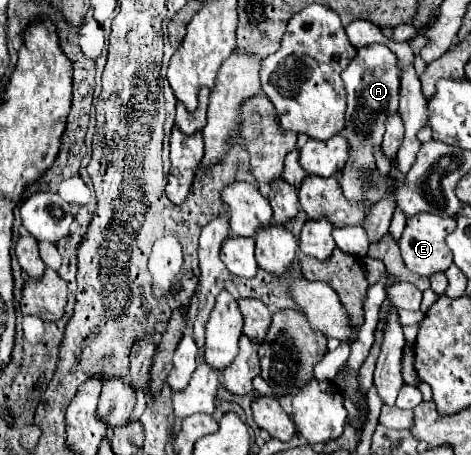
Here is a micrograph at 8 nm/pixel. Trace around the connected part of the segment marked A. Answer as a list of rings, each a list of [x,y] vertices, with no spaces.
[[[369,44],[357,50],[353,62],[341,74],[347,88],[347,116],[343,136],[349,140],[351,158],[355,158],[355,168],[371,170],[375,168],[373,146],[379,146],[385,132],[385,118],[399,108],[399,68],[397,58],[385,44]]]

